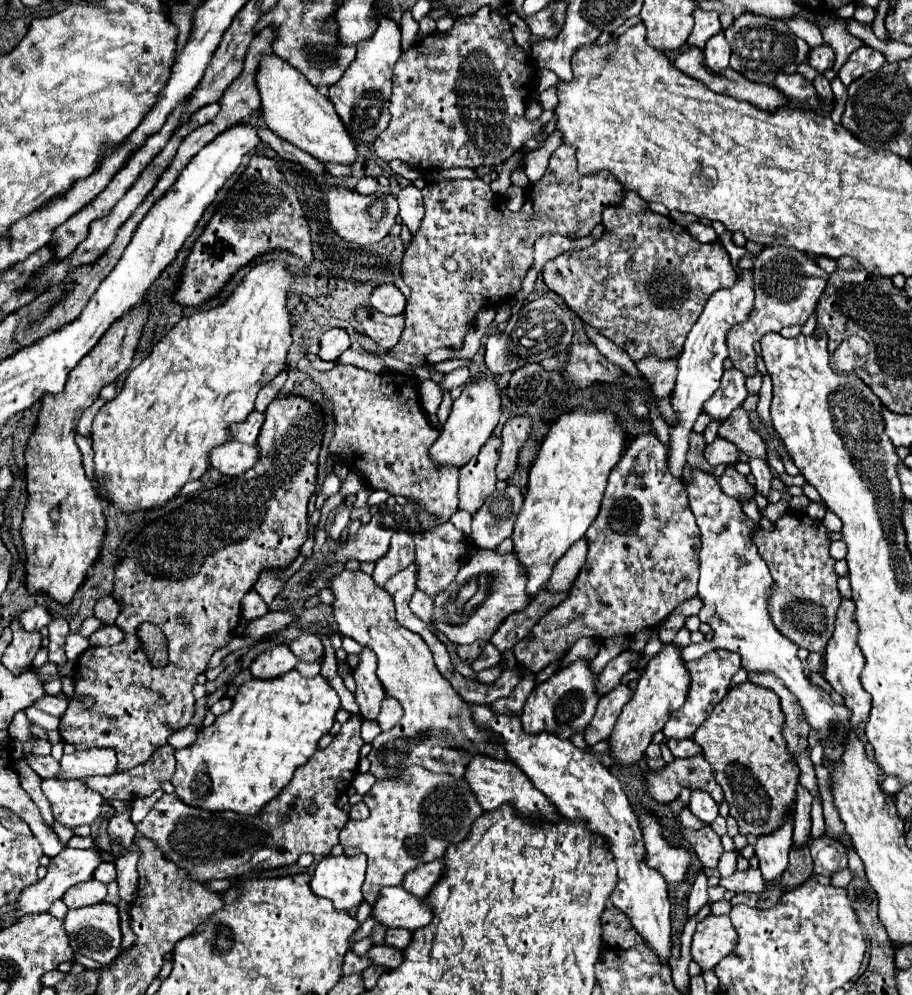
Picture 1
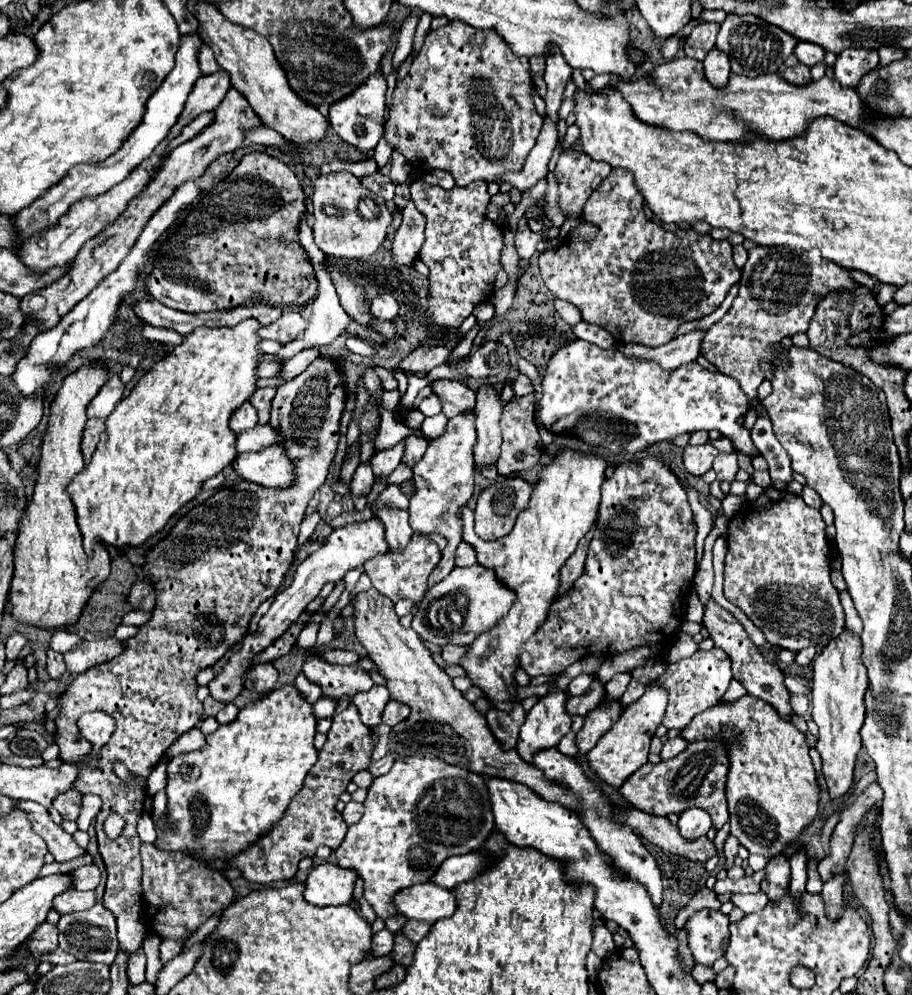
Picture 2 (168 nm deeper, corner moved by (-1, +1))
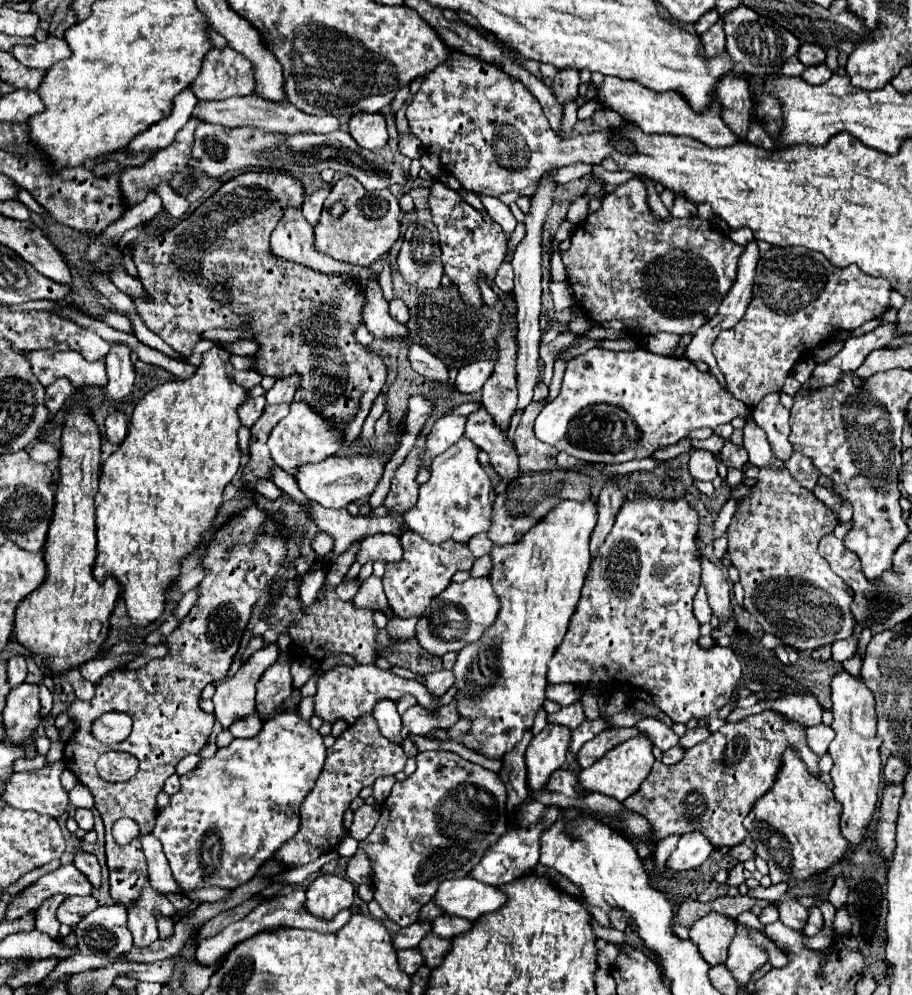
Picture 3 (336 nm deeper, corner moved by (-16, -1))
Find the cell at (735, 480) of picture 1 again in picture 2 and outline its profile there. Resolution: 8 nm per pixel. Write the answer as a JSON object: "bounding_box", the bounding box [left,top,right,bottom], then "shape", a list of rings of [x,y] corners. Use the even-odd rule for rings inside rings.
{"bounding_box":[713,454,737,482],"shape":[[[717,454],[717,460],[713,462],[713,470],[717,472],[717,480],[723,482],[735,482],[737,476],[737,456],[735,454]]]}

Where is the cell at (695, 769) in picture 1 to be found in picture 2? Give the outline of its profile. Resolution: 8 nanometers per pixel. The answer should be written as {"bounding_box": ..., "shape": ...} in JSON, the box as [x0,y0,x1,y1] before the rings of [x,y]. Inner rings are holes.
{"bounding_box":[619,742,729,828],"shape":[[[691,742],[685,752],[671,760],[663,760],[659,764],[647,762],[645,766],[641,766],[623,782],[619,792],[635,808],[657,816],[667,816],[671,812],[681,814],[687,808],[699,806],[711,814],[713,826],[721,828],[729,820],[725,800],[725,776],[729,770],[727,766],[727,752],[721,742]]]}

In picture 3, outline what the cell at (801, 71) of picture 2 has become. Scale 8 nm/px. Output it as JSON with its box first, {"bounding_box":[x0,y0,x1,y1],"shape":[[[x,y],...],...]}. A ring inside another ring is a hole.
{"bounding_box":[800,64,832,84],"shape":[[[816,64],[816,66],[808,66],[800,78],[808,84],[824,84],[826,80],[830,80],[830,76],[832,70],[826,64]]]}

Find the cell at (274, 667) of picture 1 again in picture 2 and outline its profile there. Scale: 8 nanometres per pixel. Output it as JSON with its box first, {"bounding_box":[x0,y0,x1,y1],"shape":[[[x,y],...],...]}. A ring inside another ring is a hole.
{"bounding_box":[245,662,279,694],"shape":[[[271,662],[265,664],[257,664],[253,666],[247,676],[245,676],[245,688],[257,692],[257,694],[267,694],[275,688],[279,680],[279,672],[275,670],[275,666]]]}

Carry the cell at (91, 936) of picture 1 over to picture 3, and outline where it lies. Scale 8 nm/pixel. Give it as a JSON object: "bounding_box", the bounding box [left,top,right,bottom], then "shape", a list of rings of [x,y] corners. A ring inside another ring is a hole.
{"bounding_box":[76,902,132,962],"shape":[[[116,902],[90,912],[76,928],[80,954],[102,954],[110,962],[132,948],[132,934],[126,926],[126,906]]]}

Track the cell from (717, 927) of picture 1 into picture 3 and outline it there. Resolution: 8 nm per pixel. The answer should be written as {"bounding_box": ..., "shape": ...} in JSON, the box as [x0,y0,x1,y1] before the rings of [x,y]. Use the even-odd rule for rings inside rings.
{"bounding_box":[688,914,736,966],"shape":[[[708,914],[702,920],[694,922],[688,938],[696,944],[700,956],[708,962],[708,966],[724,964],[728,956],[728,942],[732,942],[736,926],[734,920],[722,914]]]}

